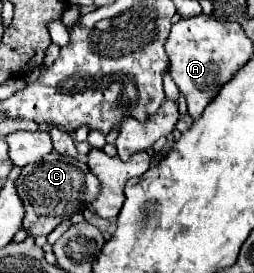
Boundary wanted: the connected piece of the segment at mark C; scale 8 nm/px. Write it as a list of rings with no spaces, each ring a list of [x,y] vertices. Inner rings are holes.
[[[51,151],[51,155],[45,155],[41,161],[23,167],[21,175],[17,177],[17,191],[23,195],[25,205],[23,227],[29,231],[29,235],[39,237],[49,235],[67,217],[91,207],[91,201],[101,191],[101,183],[99,177],[89,171],[89,165],[83,159]]]

